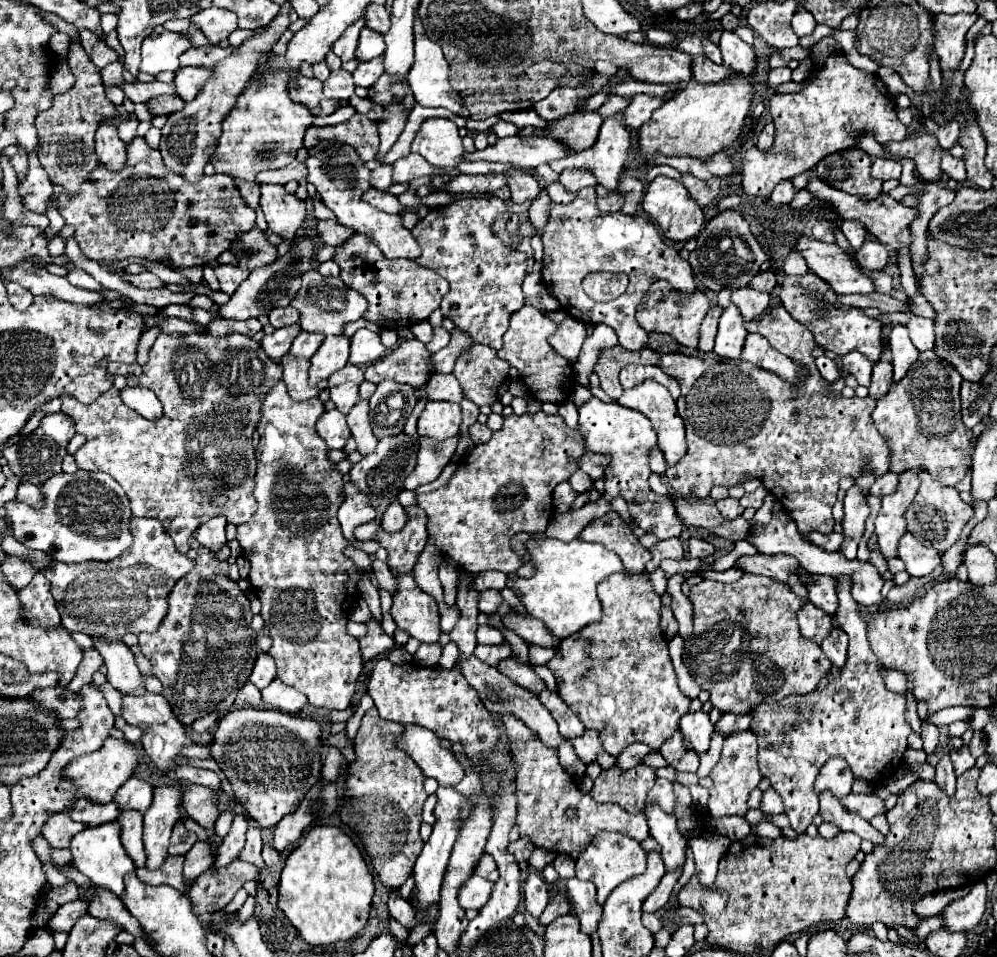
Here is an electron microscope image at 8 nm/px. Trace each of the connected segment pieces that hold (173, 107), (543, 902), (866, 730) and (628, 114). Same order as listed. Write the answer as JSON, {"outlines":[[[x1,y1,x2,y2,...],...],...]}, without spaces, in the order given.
{"outlines":[[[177,93,173,95,159,95,151,101,147,101,147,109,151,115,169,115,173,111,179,111,183,107,183,101]],[[531,873,525,881,523,895,525,895,525,909,533,917,539,917,543,913,543,907,547,907,547,901,549,901,547,883,537,873]],[[847,579,837,581,839,609,837,621,849,635,847,661,841,675,825,689,815,689,807,695,791,695,777,703,761,703,751,707,751,733,759,743,759,771,771,781,771,787,781,795,785,815,795,833,805,833,819,811,817,793,813,789,815,777,829,757,843,757,851,765,855,779,881,783,893,777,903,753,907,751,907,737,911,733,905,721,905,697,891,693,881,677,881,663,875,659,859,605,851,599]],[[637,95,635,99,631,99,627,109,623,109,623,119,621,119,623,127,639,129,645,121,651,119,653,111,661,107,663,103,665,103,663,99,651,99,649,95]]]}

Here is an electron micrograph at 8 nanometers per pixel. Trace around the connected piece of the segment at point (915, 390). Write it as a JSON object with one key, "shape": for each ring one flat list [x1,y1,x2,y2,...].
{"shape":[[931,349,921,353,915,367,899,383,893,383,891,391,877,401,871,419,891,449,889,471,903,473,909,467,922,465,937,475,939,483,945,487,953,487,965,477,971,465,973,433,961,421,959,385,961,375,945,365]]}

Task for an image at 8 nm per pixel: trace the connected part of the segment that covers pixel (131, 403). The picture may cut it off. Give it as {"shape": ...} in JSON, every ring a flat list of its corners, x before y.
{"shape":[[125,387,121,391,121,399,127,403,127,406,137,409,145,419,159,419,163,409,159,399,155,397,155,393,151,389,143,389,143,387]]}

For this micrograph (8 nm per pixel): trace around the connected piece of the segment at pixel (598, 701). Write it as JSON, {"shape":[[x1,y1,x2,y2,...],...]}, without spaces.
{"shape":[[625,573,609,575,599,583,597,595,603,607,603,619,563,639,559,643,557,655,547,661,547,667,557,679,561,699,571,707,571,711,575,711,585,729,599,731,607,753,619,755,619,751,631,743,645,743,651,749,659,751,661,745,675,733,679,719,687,713,691,703,691,699,687,699,677,685,667,641,659,629,661,599,653,593,649,573,635,577]]}

